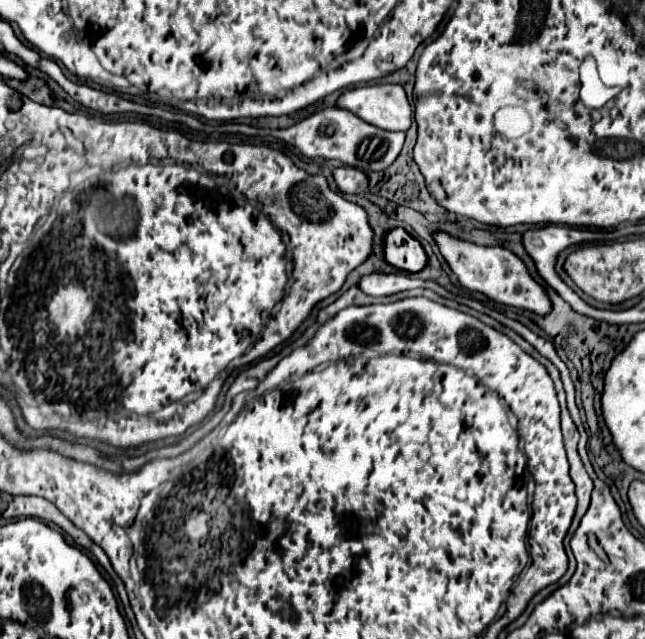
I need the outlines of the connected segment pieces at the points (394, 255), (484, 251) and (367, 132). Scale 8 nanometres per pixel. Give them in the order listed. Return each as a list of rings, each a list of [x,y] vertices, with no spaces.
[[[394,228],[384,234],[384,260],[406,272],[420,272],[426,266],[426,254],[418,240],[414,240],[404,228]]]
[[[432,232],[432,240],[436,242],[440,254],[444,256],[444,260],[448,262],[450,270],[456,274],[458,282],[474,292],[482,292],[488,298],[500,302],[500,304],[508,304],[508,306],[516,306],[516,308],[524,308],[530,312],[536,312],[540,316],[546,316],[552,308],[544,288],[540,284],[536,284],[524,262],[514,256],[510,250],[504,248],[488,248],[488,246],[478,246],[466,240],[460,240],[448,232]]]
[[[338,106],[314,112],[312,116],[304,118],[302,122],[290,126],[286,130],[274,130],[274,132],[266,132],[266,134],[274,134],[276,138],[296,146],[308,158],[340,160],[342,164],[364,170],[364,172],[366,170],[372,170],[372,172],[386,170],[398,158],[398,154],[404,146],[404,138],[406,138],[404,132],[388,132],[388,130],[376,128],[376,126],[364,122],[362,118],[358,118],[356,114],[352,114],[350,110],[344,110]]]

